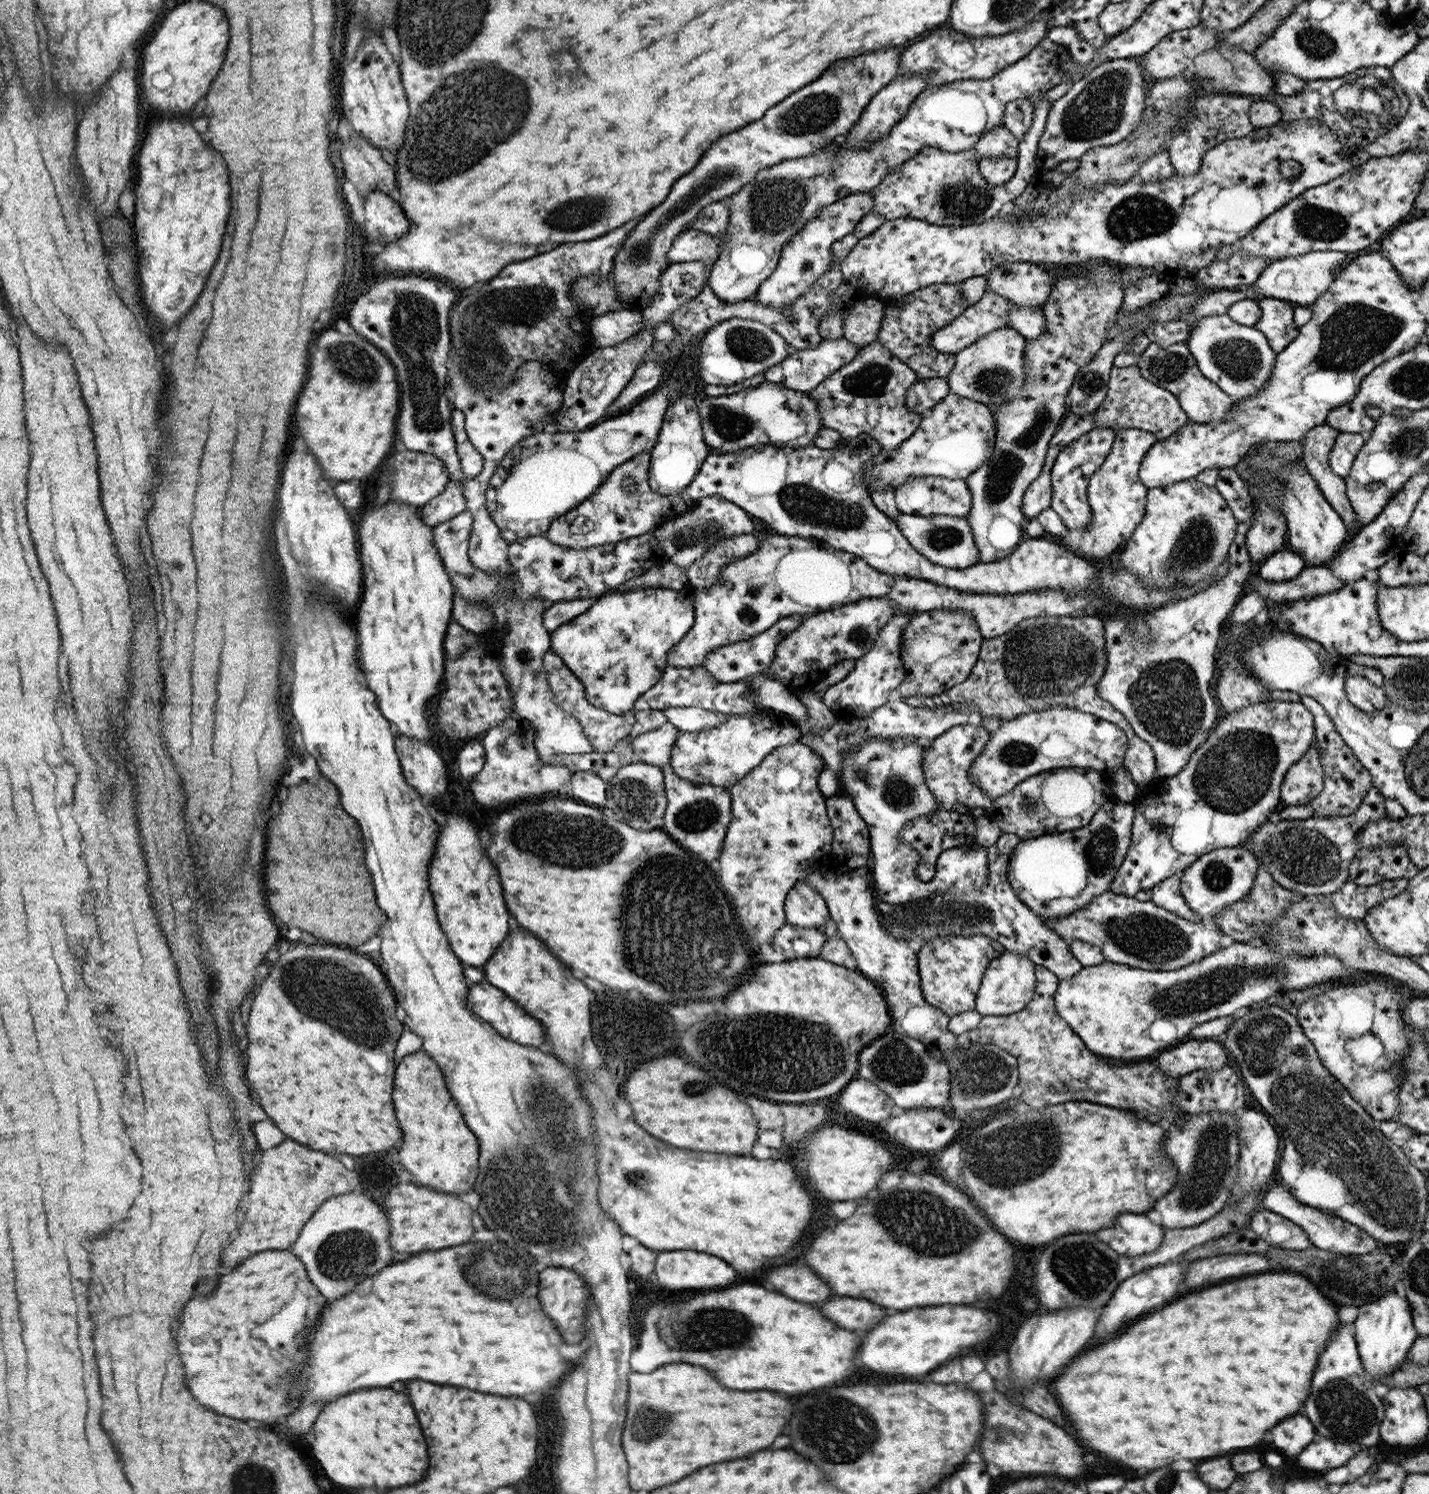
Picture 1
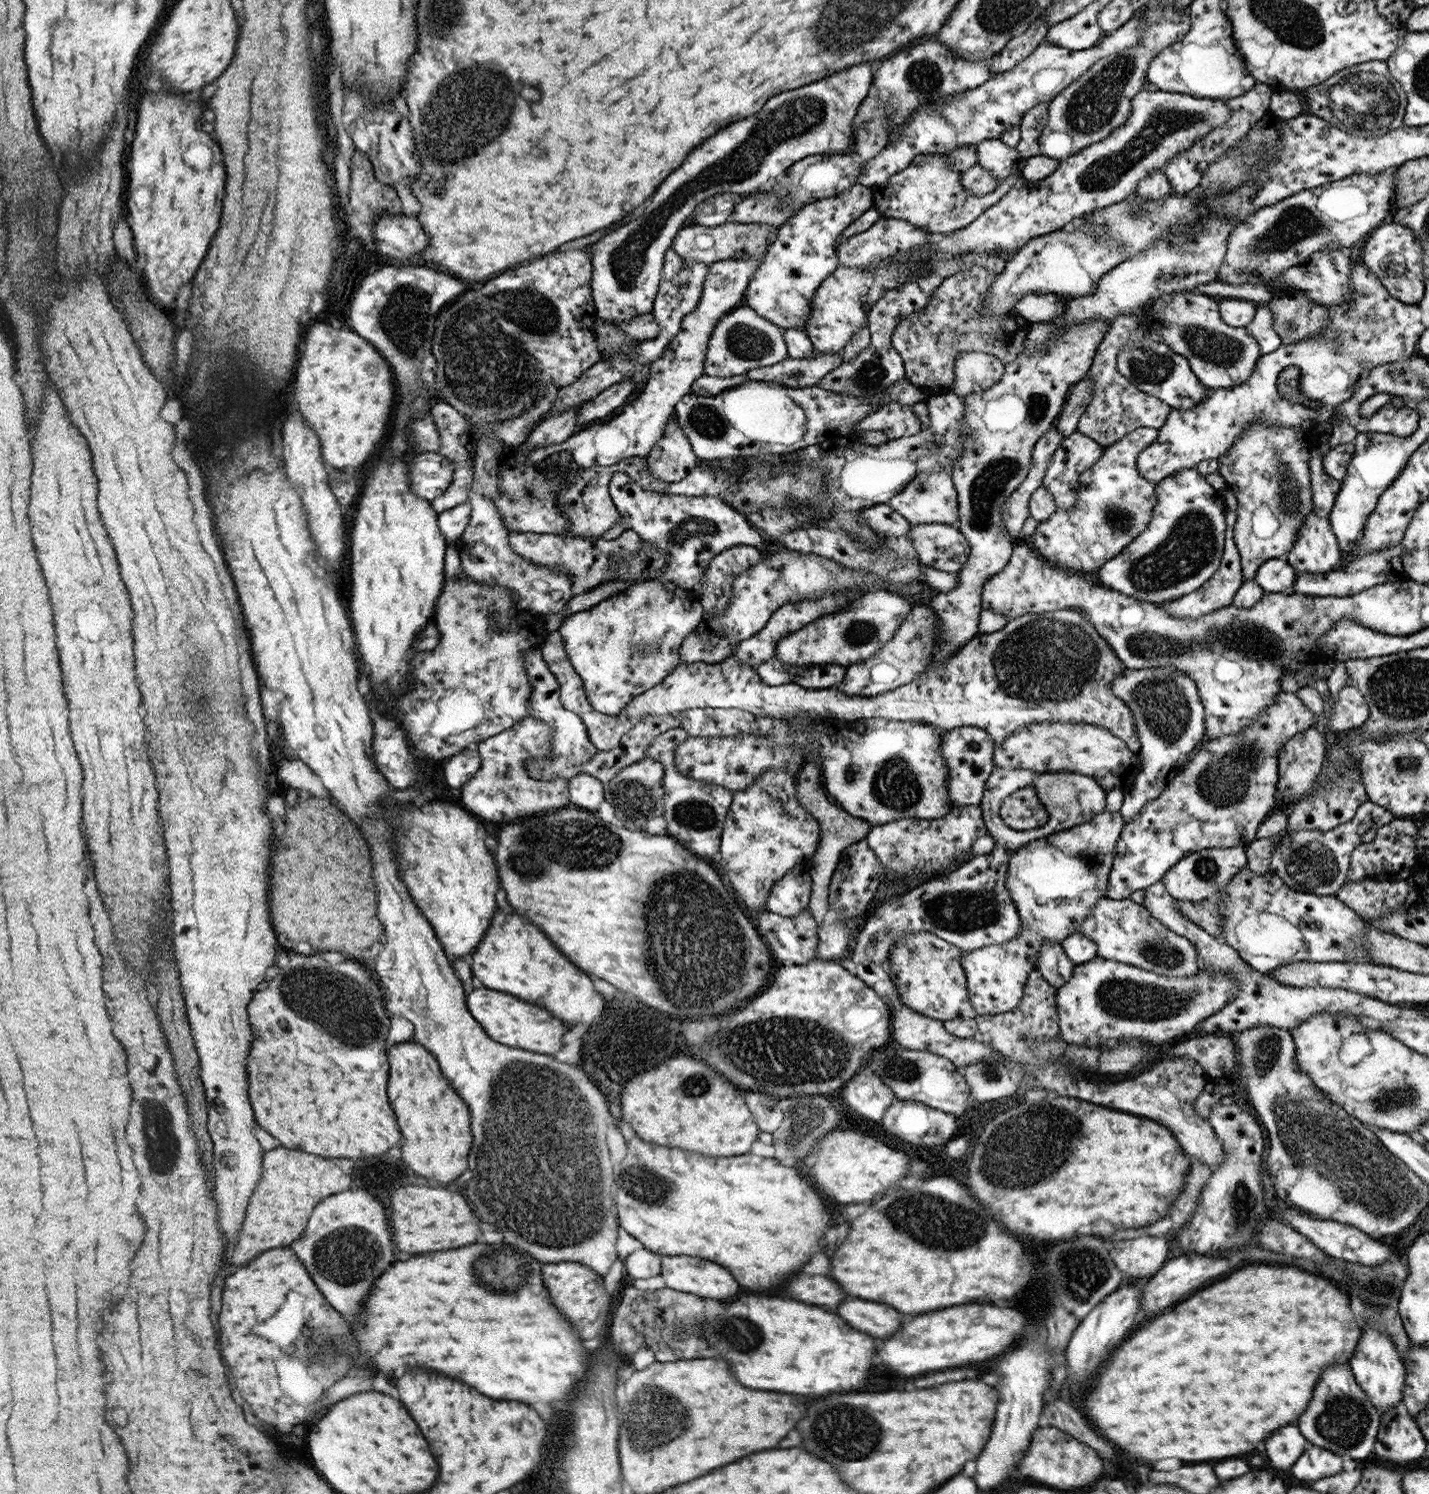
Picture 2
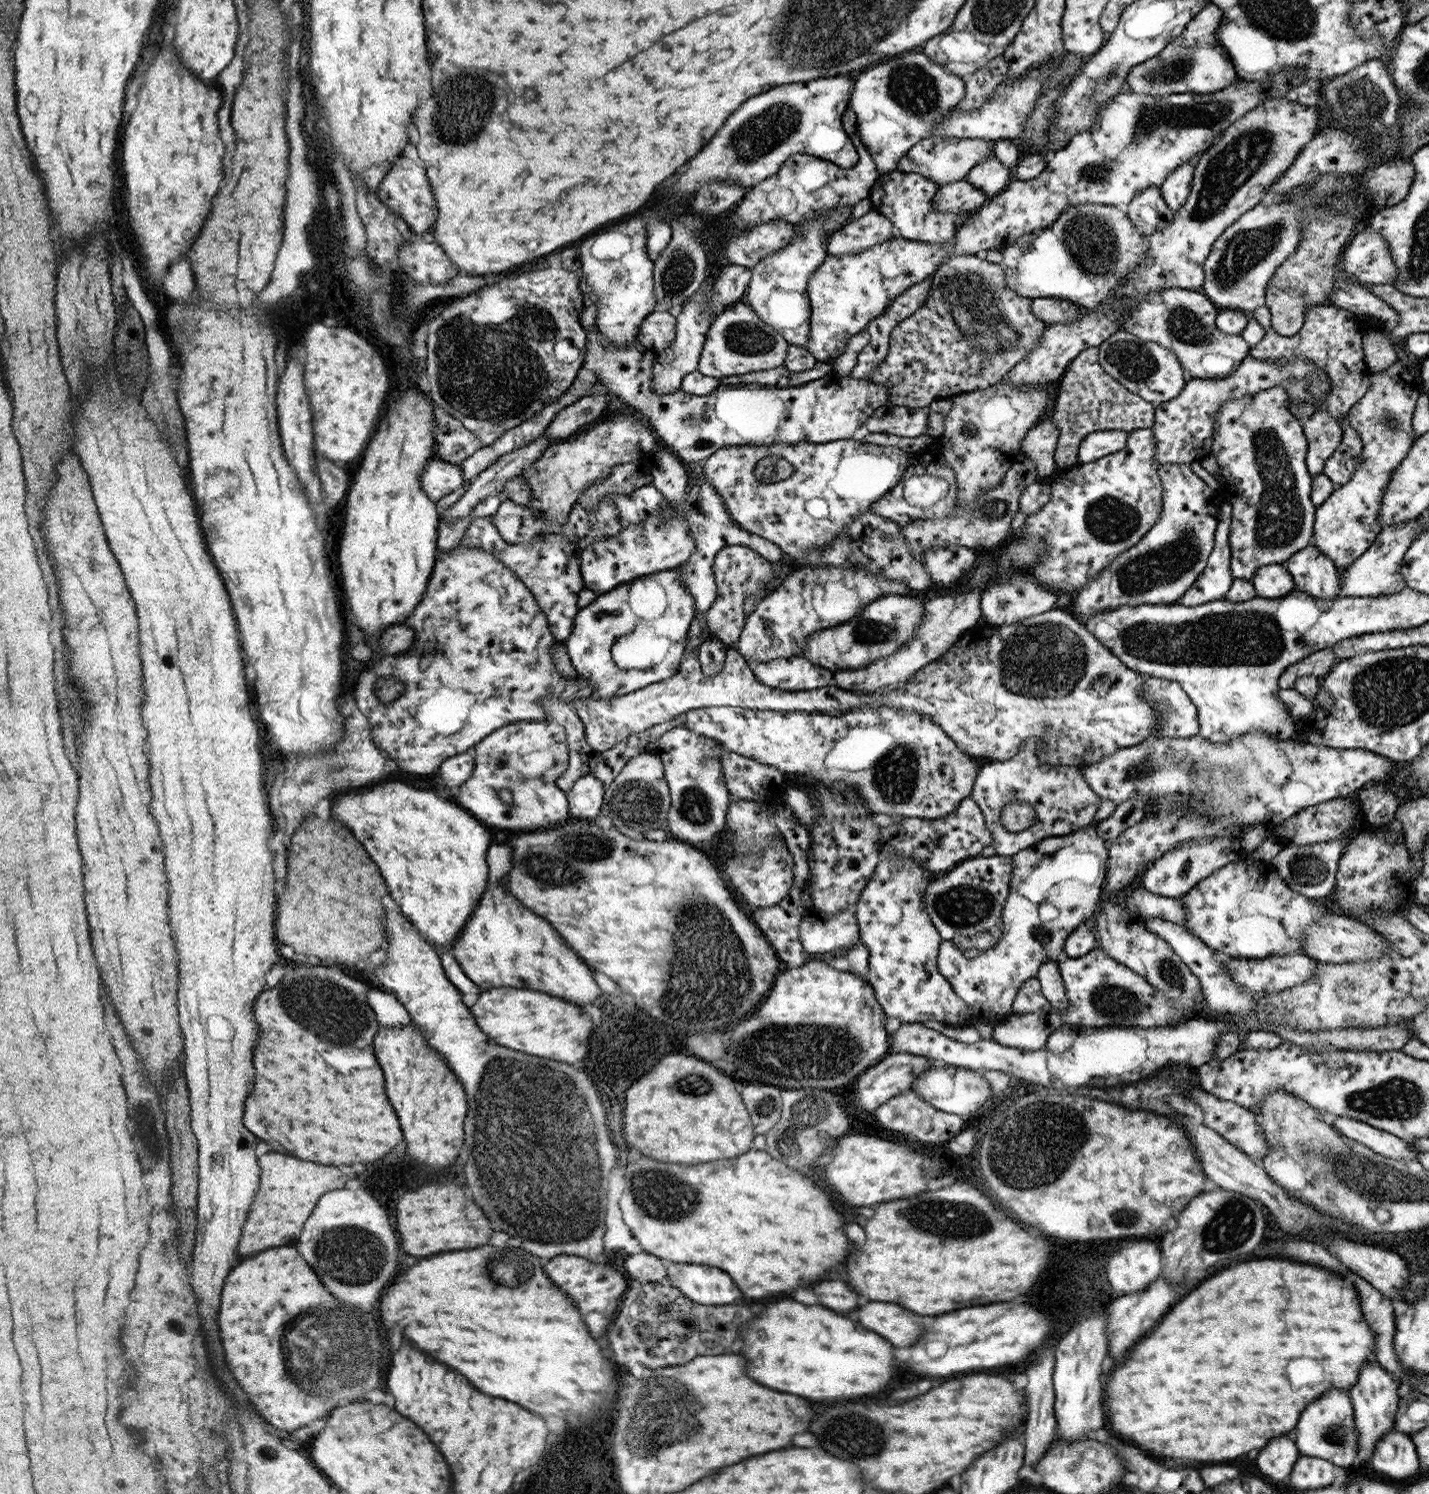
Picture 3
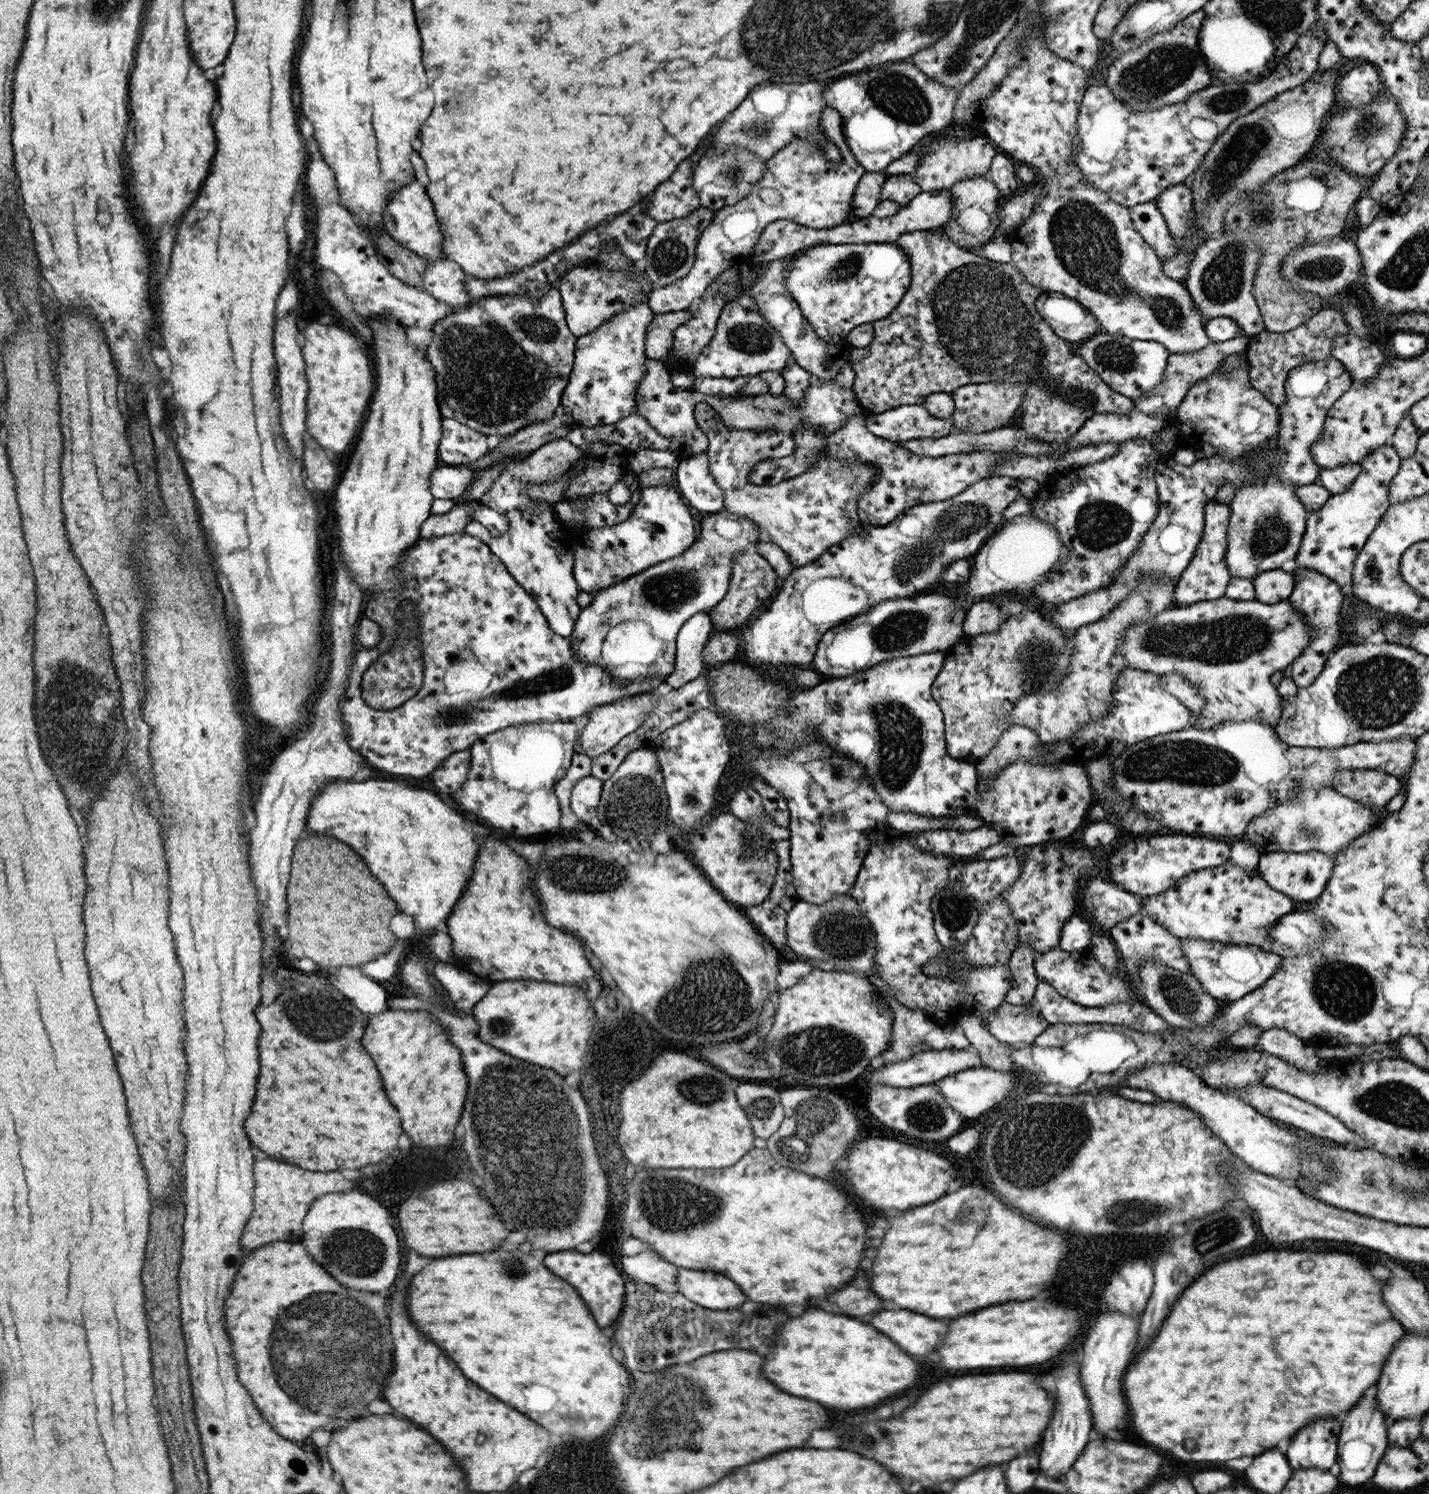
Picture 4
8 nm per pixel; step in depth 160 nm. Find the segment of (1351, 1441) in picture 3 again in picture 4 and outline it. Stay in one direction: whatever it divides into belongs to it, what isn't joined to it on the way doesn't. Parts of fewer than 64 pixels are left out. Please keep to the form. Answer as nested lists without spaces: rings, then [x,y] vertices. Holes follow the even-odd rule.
[[[1318,1420],[1302,1428],[1286,1450],[1286,1458],[1292,1472],[1301,1469],[1328,1471],[1337,1462],[1338,1438],[1342,1424],[1330,1420]]]

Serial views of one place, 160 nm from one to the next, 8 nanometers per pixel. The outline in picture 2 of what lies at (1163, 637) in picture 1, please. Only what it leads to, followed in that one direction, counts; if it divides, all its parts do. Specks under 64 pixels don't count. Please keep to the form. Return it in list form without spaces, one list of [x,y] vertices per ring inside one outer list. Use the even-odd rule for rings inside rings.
[[[1229,489],[1222,490],[1222,496],[1225,502],[1226,508],[1226,527],[1225,530],[1225,543],[1224,552],[1222,553],[1222,560],[1220,566],[1214,572],[1214,576],[1204,584],[1199,590],[1186,594],[1180,598],[1174,599],[1170,604],[1165,606],[1168,614],[1175,617],[1192,617],[1200,618],[1205,614],[1213,613],[1214,610],[1232,605],[1234,595],[1238,592],[1238,588],[1244,584],[1244,577],[1242,577],[1241,560],[1240,555],[1233,539],[1233,527],[1237,520],[1237,498],[1232,494]],[[1173,666],[1160,668],[1125,669],[1110,684],[1111,692],[1121,698],[1133,712],[1134,724],[1141,744],[1142,767],[1126,791],[1119,813],[1124,822],[1133,822],[1135,816],[1150,800],[1176,778],[1192,754],[1206,741],[1204,705],[1198,696],[1197,684]]]

